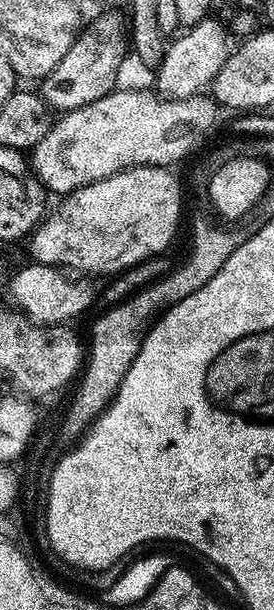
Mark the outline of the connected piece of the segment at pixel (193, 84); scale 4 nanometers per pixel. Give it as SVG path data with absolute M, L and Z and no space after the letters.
M210 16L184 32L178 33L166 45L161 63L156 66L155 90L165 100L193 100L201 89L212 83L222 68L231 51L230 35L224 25L217 23L216 17Z

